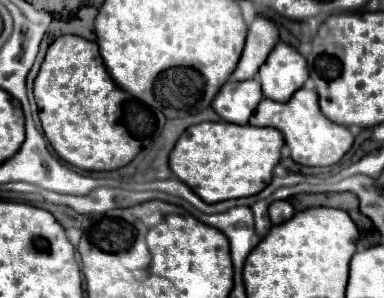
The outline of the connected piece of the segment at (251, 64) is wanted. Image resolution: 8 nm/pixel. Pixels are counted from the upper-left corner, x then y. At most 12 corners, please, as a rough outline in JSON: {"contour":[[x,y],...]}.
{"contour":[[264,16],[248,28],[242,58],[230,78],[256,78],[278,42]]}

